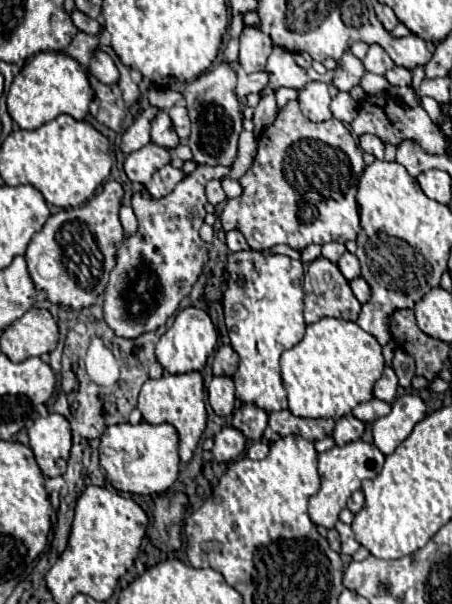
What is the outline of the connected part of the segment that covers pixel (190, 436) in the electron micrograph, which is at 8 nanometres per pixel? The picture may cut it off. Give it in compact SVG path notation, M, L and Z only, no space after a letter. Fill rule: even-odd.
M189 371L181 375L163 373L159 379L149 379L139 393L139 411L147 423L171 423L179 431L179 455L187 463L197 447L206 427L205 385L199 371Z

